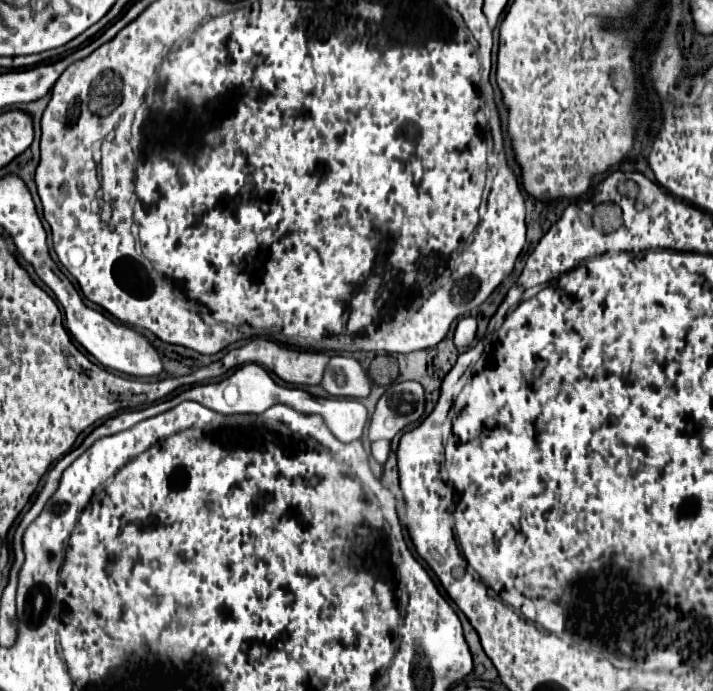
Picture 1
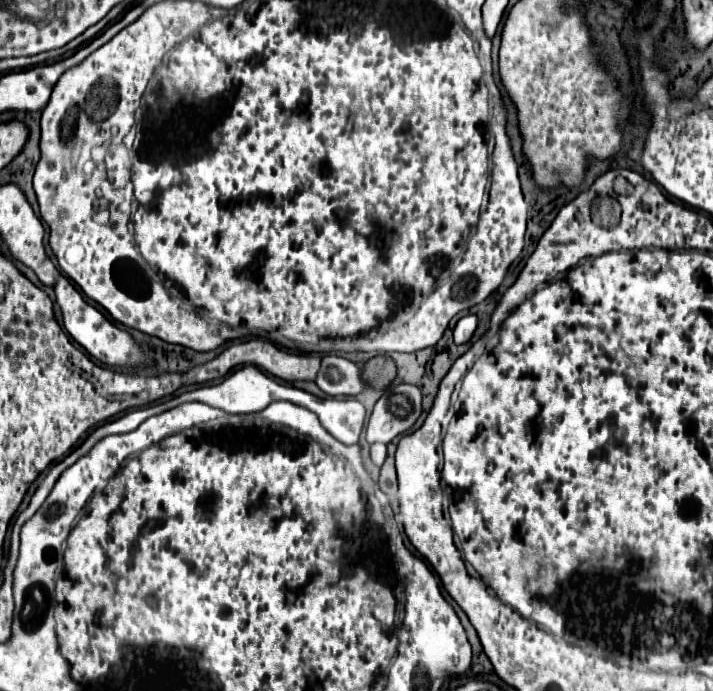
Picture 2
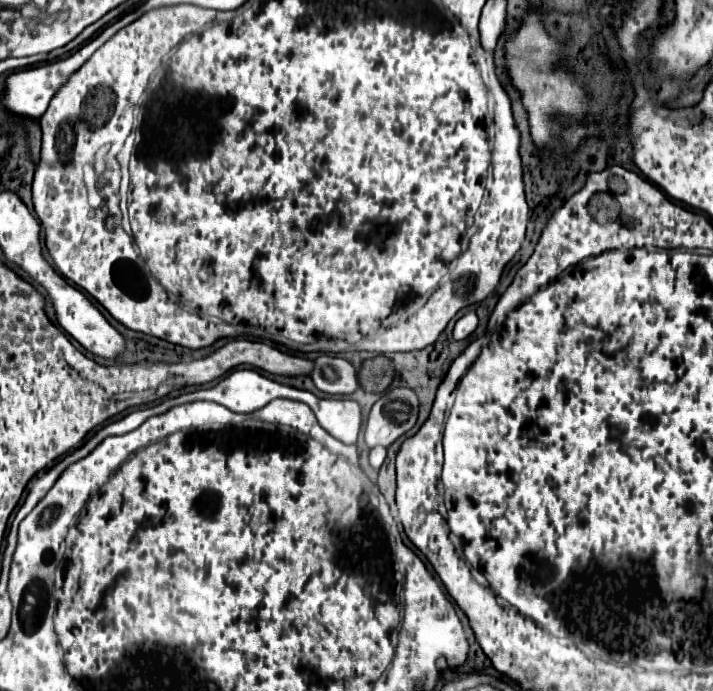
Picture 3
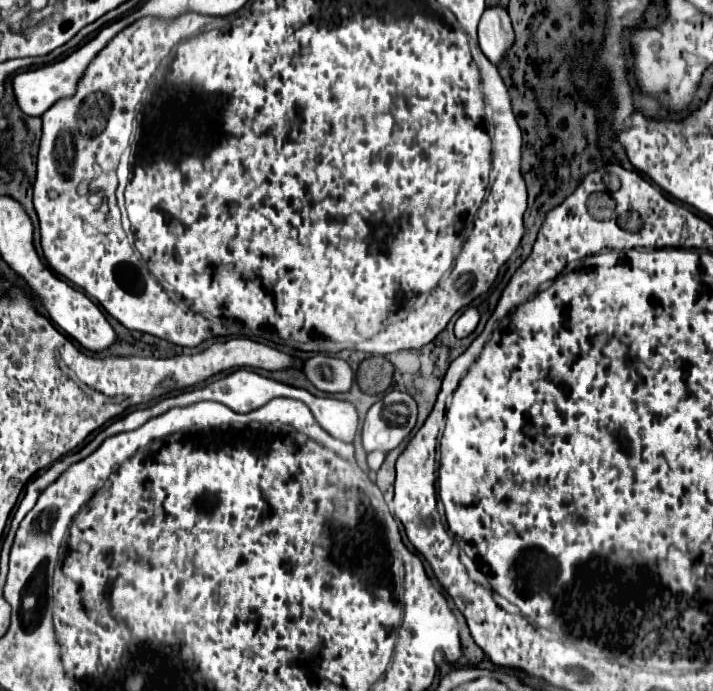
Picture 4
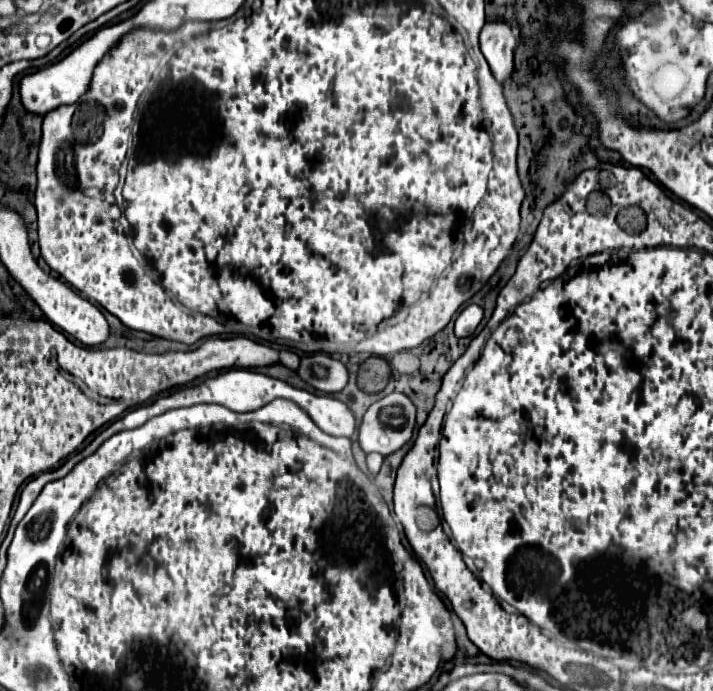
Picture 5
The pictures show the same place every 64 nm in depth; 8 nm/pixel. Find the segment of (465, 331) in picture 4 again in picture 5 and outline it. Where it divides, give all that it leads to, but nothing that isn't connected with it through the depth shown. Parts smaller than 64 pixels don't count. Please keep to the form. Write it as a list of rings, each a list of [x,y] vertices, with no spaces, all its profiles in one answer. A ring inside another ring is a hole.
[[[468,304],[460,314],[458,314],[458,318],[456,318],[456,324],[454,324],[454,332],[456,332],[456,336],[470,336],[476,328],[478,328],[478,324],[480,324],[480,320],[482,320],[482,308],[478,306],[478,304]]]

